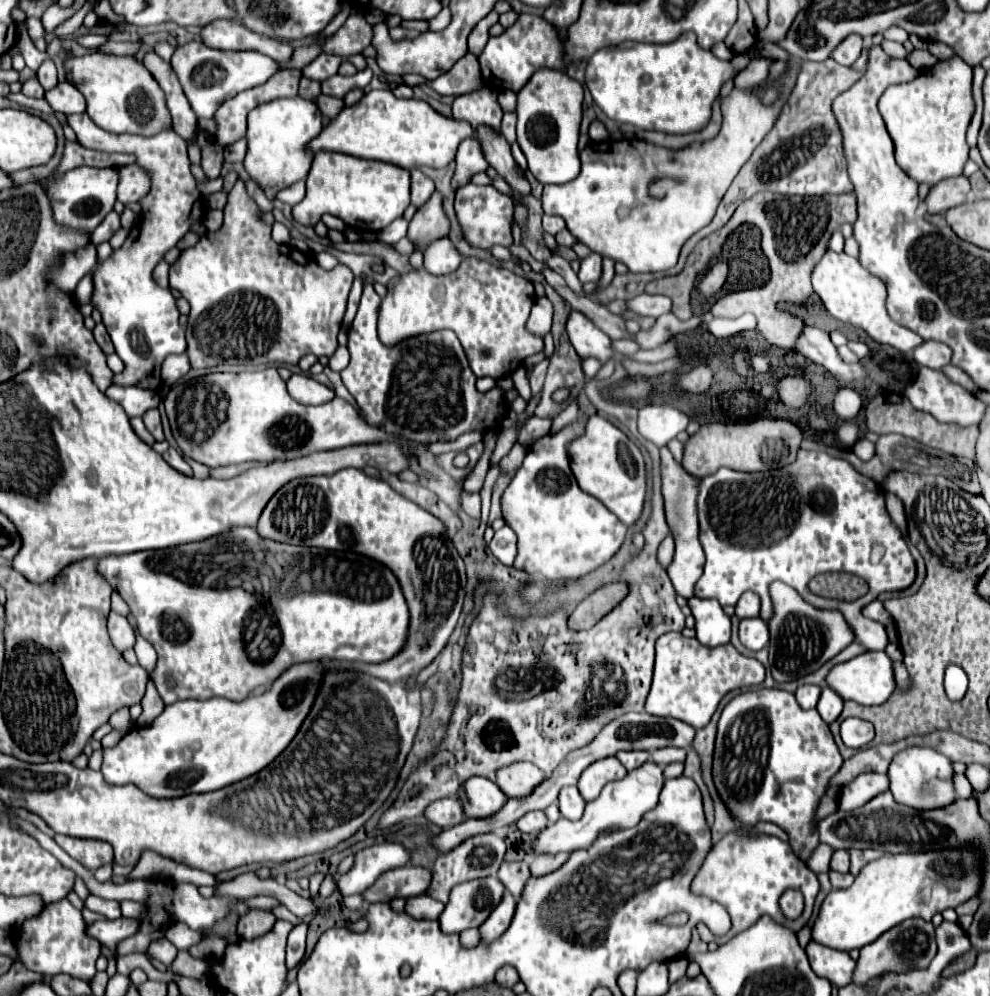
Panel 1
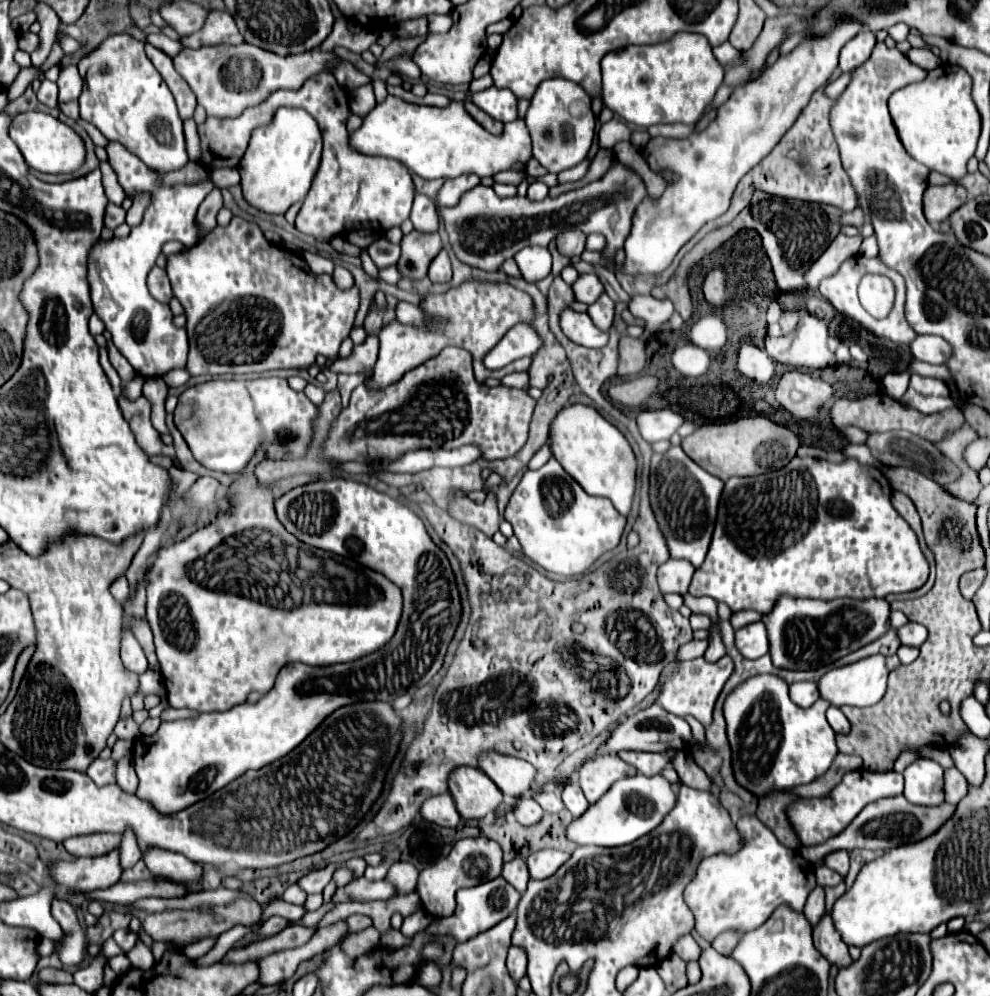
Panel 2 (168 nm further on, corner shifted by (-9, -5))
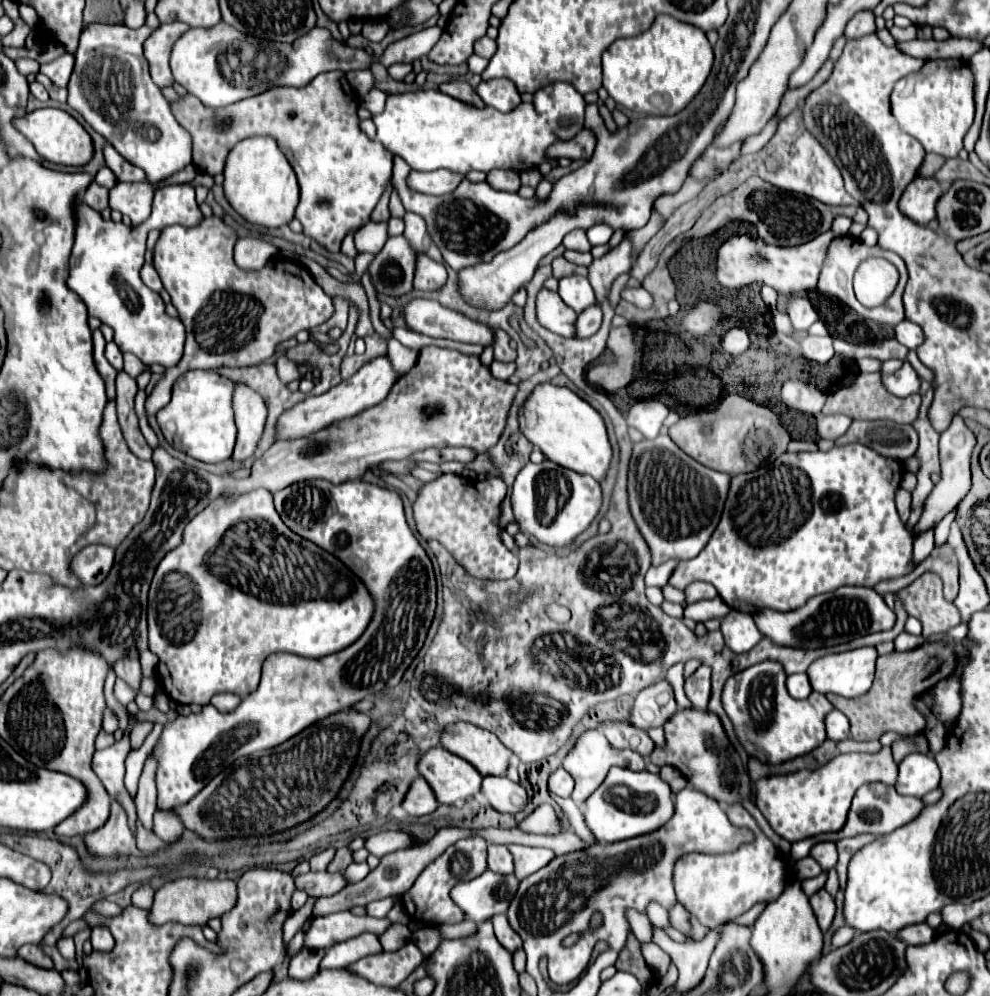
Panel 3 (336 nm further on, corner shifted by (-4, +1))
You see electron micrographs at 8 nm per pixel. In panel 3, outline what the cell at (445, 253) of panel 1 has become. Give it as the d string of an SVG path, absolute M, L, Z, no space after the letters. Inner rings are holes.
M421 253L417 257L417 271L415 271L415 289L423 289L423 291L433 291L433 289L441 289L447 281L447 269L443 263L437 263L433 259L429 259L425 253Z

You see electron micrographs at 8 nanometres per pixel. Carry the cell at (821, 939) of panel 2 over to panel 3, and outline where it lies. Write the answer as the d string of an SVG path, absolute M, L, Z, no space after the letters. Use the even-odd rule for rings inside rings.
M821 889L819 893L815 893L815 895L809 899L809 903L811 903L813 913L815 913L815 917L817 917L819 929L825 933L825 931L831 927L833 917L835 917L835 911L837 911L831 895L829 895L825 889Z

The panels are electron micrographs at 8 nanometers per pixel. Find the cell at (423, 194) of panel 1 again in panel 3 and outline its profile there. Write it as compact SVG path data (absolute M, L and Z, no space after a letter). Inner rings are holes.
M405 213L403 221L405 221L405 233L403 235L411 243L411 247L417 253L427 253L431 259L435 259L435 261L441 263L443 261L441 251L437 249L437 245L433 245L433 239L429 237L425 219L421 215L417 215L417 213Z

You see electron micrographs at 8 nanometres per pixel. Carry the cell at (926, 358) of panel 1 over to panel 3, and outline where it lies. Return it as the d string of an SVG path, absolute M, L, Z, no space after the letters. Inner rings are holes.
M903 319L897 327L895 327L895 339L905 345L907 349L917 349L917 345L921 345L921 341L925 341L923 329L915 323L911 323L909 319Z

